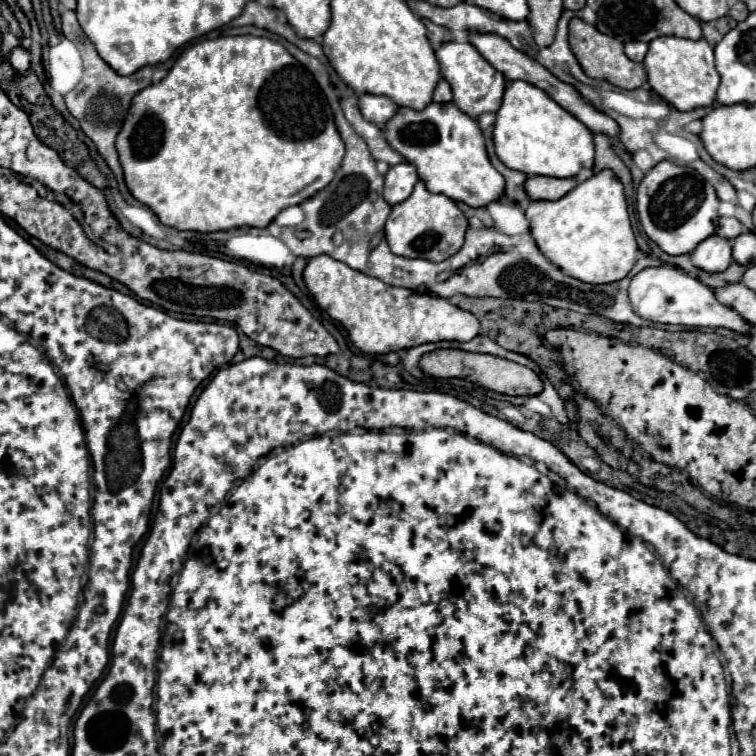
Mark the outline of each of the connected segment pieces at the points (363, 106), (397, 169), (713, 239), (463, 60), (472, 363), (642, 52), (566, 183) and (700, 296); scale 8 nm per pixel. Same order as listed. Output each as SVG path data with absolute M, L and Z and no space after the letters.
M360 94L358 96L358 106L362 116L368 122L374 122L376 126L384 126L388 122L390 116L394 116L394 112L398 110L398 104L394 104L390 98L386 96L376 96L376 94Z
M402 162L402 164L390 166L388 174L384 176L384 200L390 206L404 202L412 194L412 188L418 180L420 180L418 172L412 164Z
M710 236L700 242L692 256L692 264L706 272L724 272L732 264L732 242L720 236Z
M446 42L436 50L436 58L440 64L440 72L446 78L446 82L452 86L454 104L464 110L470 118L480 118L486 112L496 112L502 102L502 94L506 88L506 78L486 60L482 54L470 44L458 44L458 42Z
M434 350L420 358L420 370L434 378L464 378L486 390L510 396L532 396L542 390L542 380L530 368L490 354L474 354L464 350Z
M628 42L626 44L626 56L628 58L632 58L634 62L642 62L644 60L644 56L646 56L646 52L648 52L648 44L646 42Z
M532 176L524 182L524 190L530 200L556 200L568 194L576 186L572 178L550 178L550 176Z
M658 266L658 268L644 268L640 270L632 280L630 280L630 304L634 312L648 320L648 322L662 322L662 324L680 324L680 326L690 326L690 328L700 328L700 326L710 326L710 328L730 328L738 334L748 334L750 324L744 322L732 308L722 306L712 290L698 282L696 278L684 274L682 270L668 268L668 266Z

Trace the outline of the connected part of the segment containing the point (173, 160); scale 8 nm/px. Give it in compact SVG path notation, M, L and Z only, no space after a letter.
M220 36L220 38L206 38L200 42L190 44L174 62L168 76L162 78L158 84L150 84L144 90L140 90L132 106L128 110L128 116L124 118L124 124L116 136L116 150L118 160L124 170L124 180L130 190L130 194L154 210L154 214L160 218L162 224L172 226L176 230L192 230L200 234L240 228L240 226L252 226L252 228L266 228L280 210L288 206L302 204L306 198L310 198L314 192L322 190L330 184L334 178L334 172L340 166L340 160L344 156L344 142L334 126L332 110L316 84L314 76L294 58L286 52L286 48L270 38L260 36Z

